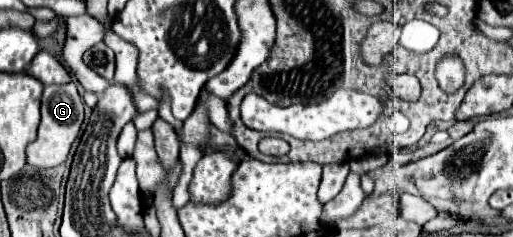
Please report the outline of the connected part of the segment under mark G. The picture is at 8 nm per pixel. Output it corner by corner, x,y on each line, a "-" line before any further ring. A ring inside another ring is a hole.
75,83
67,85
49,85
41,97
41,123
37,139
27,147
27,163
41,169
51,169
65,163
73,141
79,137
85,115
83,115
83,99
77,93

